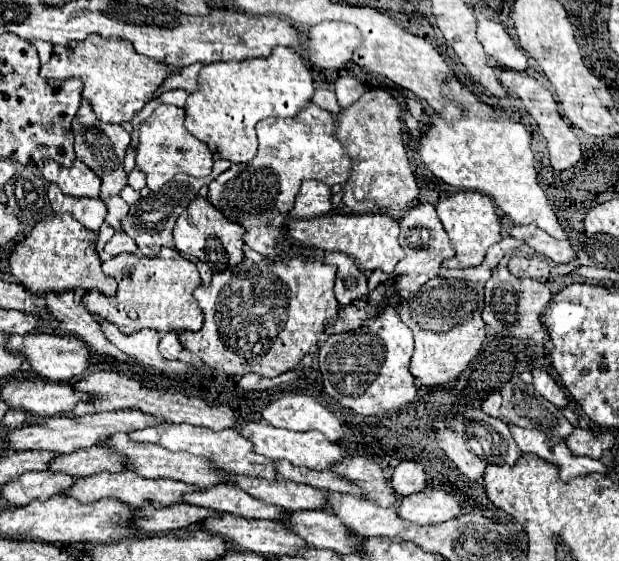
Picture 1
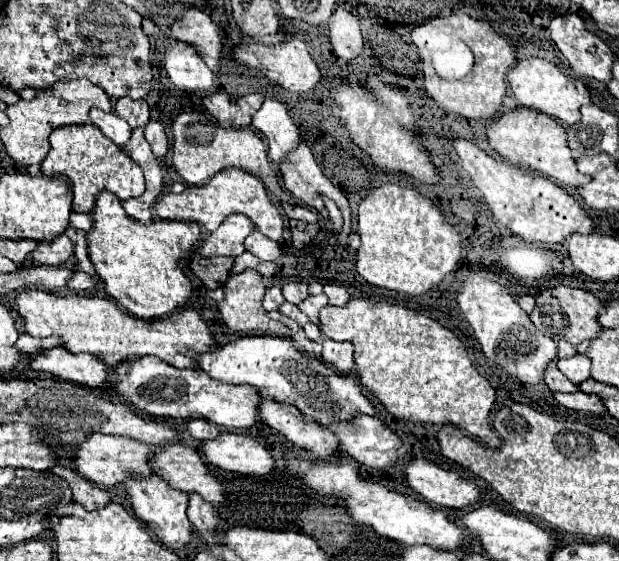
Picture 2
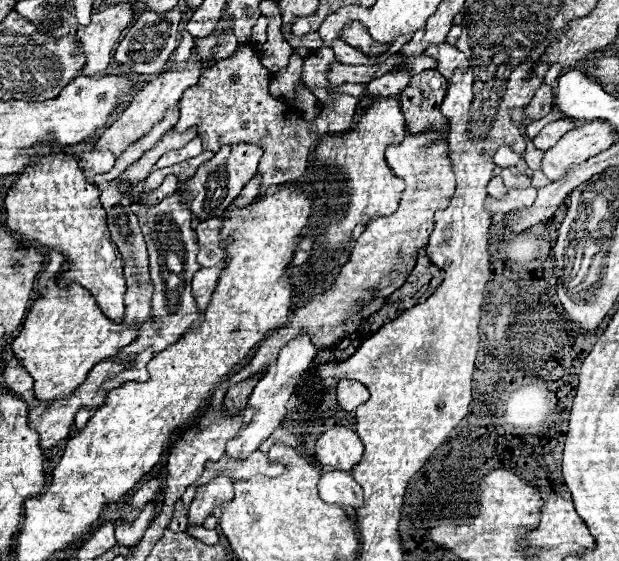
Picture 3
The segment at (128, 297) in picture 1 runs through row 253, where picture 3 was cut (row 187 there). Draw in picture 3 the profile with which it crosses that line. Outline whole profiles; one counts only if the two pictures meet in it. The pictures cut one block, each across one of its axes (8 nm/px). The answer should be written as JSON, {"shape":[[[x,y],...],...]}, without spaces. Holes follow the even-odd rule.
{"shape":[[[170,176],[164,180],[164,184],[156,192],[152,192],[152,196],[148,196],[146,204],[156,204],[156,200],[164,200],[164,196],[170,196],[178,190],[180,190],[180,182],[176,180],[176,176]]]}

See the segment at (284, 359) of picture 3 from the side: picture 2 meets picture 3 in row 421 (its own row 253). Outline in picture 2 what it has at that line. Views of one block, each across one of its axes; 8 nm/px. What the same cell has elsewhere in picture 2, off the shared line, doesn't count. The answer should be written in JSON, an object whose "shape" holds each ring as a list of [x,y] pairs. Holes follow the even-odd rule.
{"shape":[[[254,230],[246,240],[244,246],[248,252],[258,256],[260,260],[278,260],[282,256],[282,248],[278,242],[272,242],[268,236]]]}

